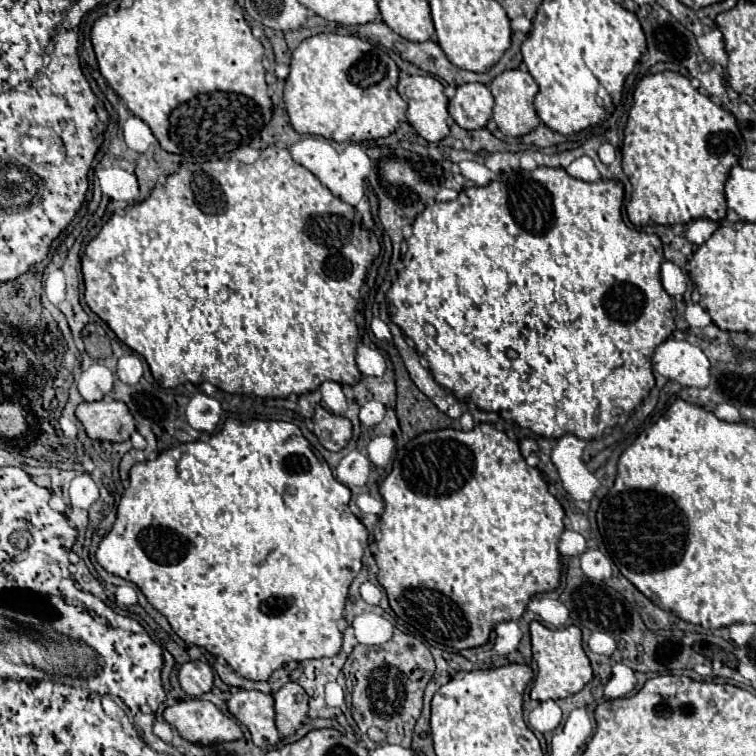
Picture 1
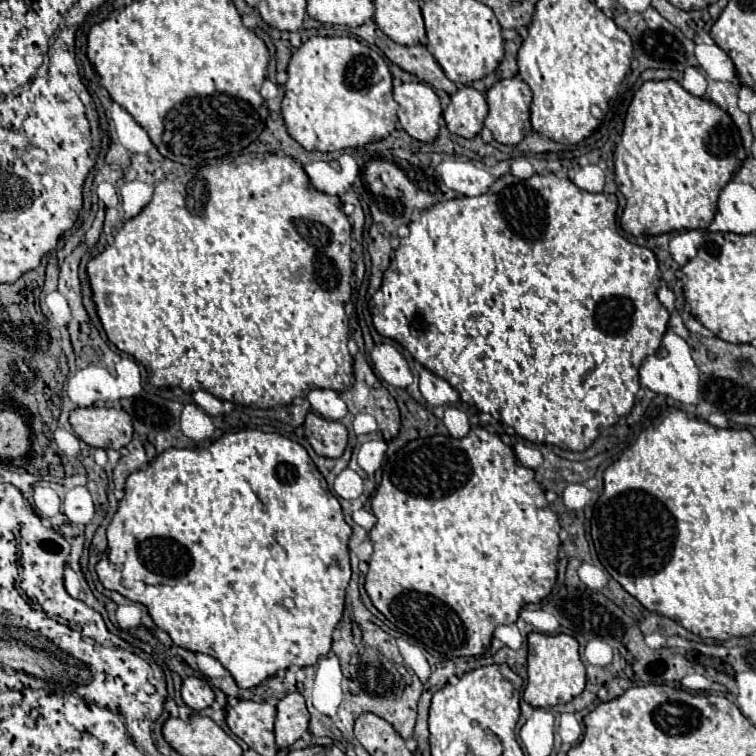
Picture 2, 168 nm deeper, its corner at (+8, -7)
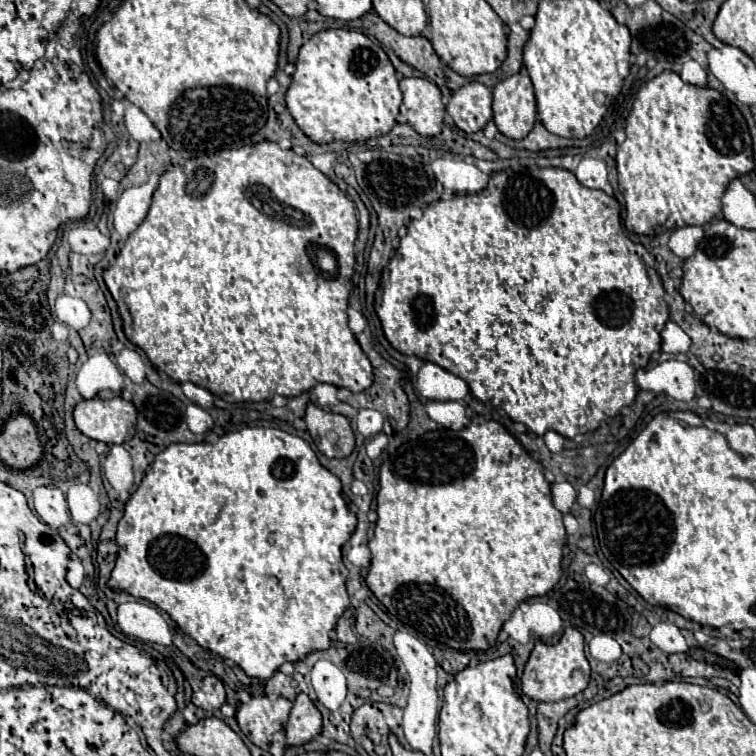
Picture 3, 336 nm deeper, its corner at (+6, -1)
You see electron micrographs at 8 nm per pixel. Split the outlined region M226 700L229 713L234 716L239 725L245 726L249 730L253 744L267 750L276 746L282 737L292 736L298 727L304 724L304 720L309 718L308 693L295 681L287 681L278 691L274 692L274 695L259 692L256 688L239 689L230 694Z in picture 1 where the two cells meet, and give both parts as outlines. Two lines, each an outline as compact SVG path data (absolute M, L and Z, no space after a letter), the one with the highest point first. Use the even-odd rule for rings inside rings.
M287 681L273 695L275 723L281 737L292 736L309 718L309 696L295 681Z
M256 688L239 689L226 700L229 713L249 730L253 744L268 750L280 742L282 737L275 723L273 694L259 692Z

